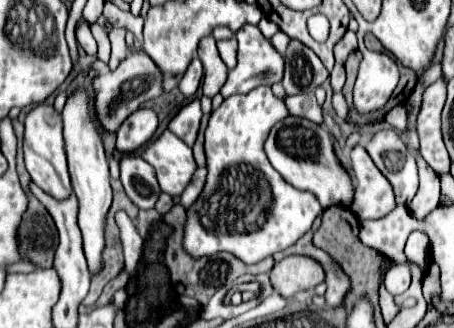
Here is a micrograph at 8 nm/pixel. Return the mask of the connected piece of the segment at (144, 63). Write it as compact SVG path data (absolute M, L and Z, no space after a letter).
M135 51L127 55L115 71L97 75L97 79L93 81L93 89L95 89L95 109L101 125L107 131L117 131L119 125L147 99L153 99L163 93L163 79L165 75L159 71L159 67L145 51Z

